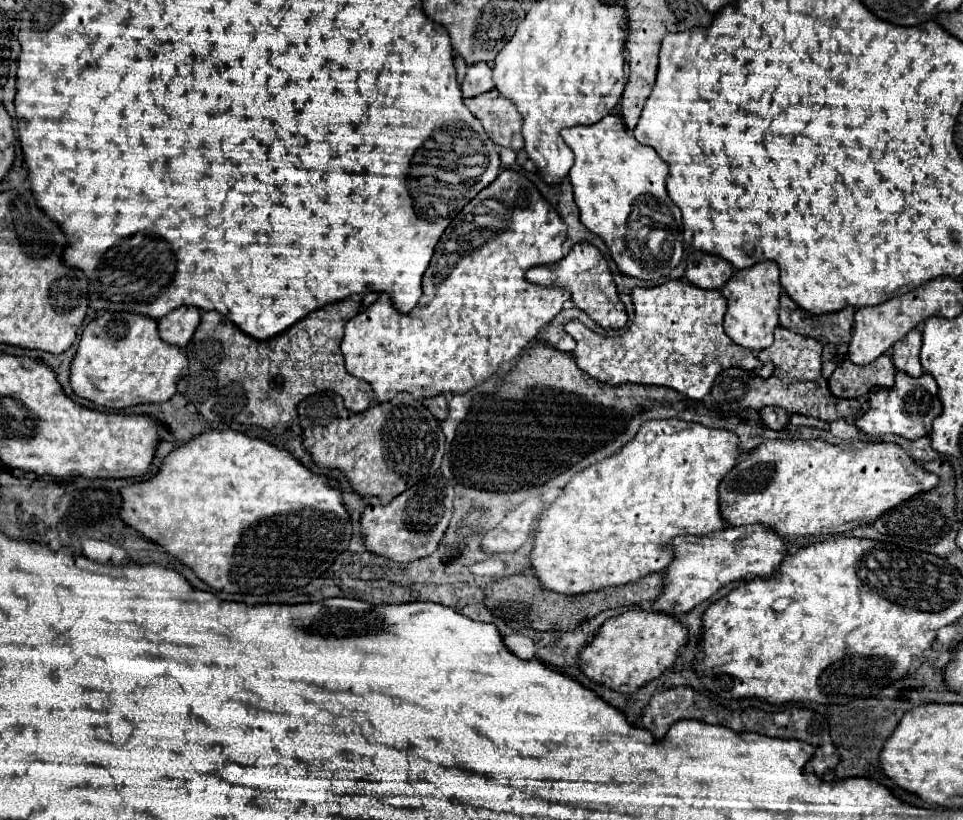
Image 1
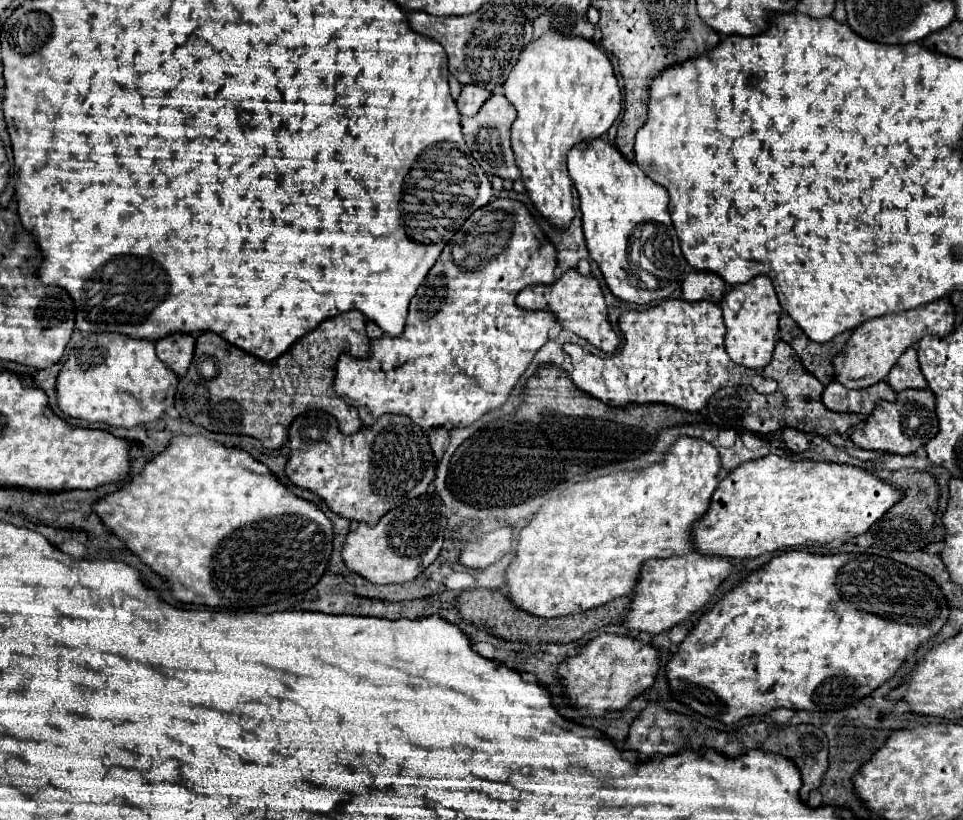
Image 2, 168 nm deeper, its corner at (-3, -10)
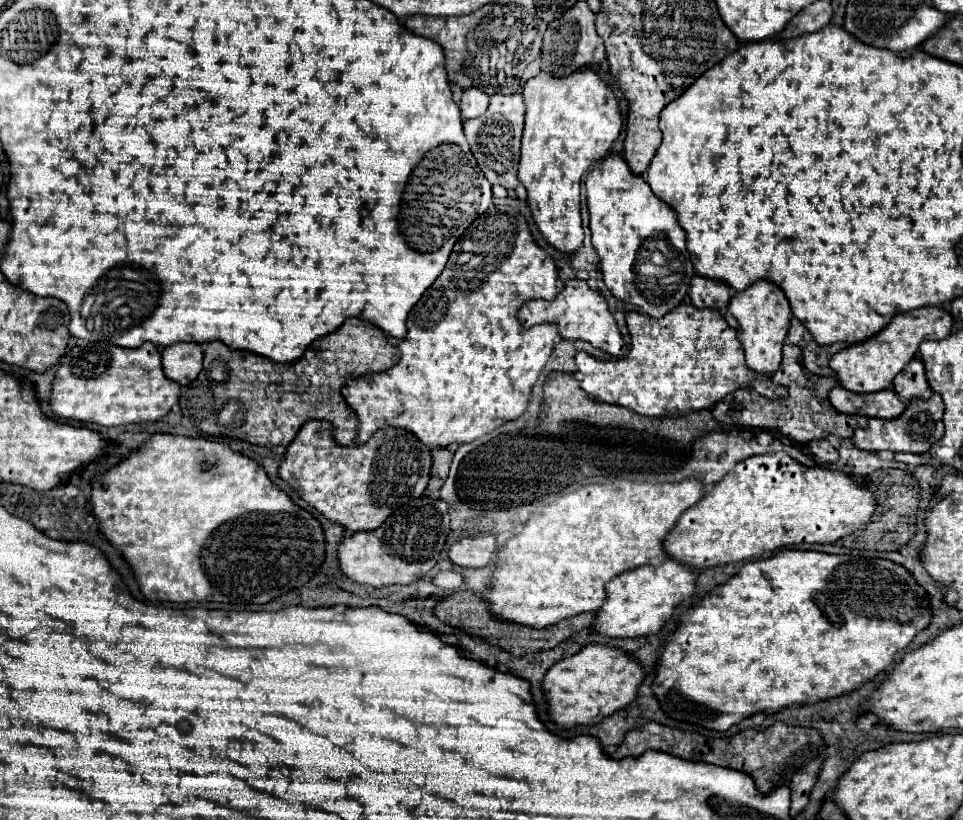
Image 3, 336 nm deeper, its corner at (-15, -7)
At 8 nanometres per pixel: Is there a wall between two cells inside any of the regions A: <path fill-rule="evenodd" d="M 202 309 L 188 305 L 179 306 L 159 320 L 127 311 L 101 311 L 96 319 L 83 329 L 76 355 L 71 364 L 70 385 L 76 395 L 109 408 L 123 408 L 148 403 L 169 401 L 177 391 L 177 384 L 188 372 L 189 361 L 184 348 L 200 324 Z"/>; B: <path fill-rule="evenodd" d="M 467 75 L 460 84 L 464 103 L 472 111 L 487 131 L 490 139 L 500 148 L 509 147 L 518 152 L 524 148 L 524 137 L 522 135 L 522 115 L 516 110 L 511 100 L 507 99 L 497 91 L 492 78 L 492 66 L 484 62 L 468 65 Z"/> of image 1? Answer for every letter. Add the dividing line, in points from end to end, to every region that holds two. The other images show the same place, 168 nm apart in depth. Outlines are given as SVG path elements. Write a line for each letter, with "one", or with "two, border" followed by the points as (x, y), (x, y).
A: two, border (157, 320), (157, 333), (160, 338), (164, 342), (183, 348)
B: two, border (494, 88), (479, 94), (464, 98)

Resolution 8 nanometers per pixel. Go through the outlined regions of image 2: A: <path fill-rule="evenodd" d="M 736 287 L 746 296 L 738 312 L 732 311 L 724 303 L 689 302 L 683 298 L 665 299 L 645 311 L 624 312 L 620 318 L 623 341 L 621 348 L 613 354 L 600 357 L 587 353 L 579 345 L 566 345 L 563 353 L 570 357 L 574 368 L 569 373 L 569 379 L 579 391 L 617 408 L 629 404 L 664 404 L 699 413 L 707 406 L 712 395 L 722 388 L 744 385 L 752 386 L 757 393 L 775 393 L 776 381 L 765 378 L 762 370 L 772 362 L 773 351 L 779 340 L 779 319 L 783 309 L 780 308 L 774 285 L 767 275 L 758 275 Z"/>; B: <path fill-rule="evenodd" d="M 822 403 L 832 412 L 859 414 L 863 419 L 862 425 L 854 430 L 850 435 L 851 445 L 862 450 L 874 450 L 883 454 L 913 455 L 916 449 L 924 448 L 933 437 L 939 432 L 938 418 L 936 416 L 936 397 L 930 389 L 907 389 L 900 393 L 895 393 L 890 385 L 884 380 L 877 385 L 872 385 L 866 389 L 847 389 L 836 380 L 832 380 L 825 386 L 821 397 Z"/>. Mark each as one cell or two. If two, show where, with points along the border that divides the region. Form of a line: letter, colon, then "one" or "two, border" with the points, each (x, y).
A: two, border (720, 305), (726, 330), (724, 348), (727, 356), (738, 365), (761, 371)
B: two, border (897, 394), (893, 401), (881, 400), (868, 415), (863, 417)

